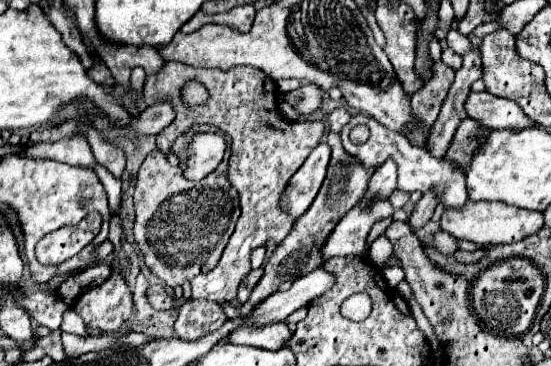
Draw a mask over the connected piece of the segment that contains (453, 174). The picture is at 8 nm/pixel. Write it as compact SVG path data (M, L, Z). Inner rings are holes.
M356 115L350 119L350 123L342 129L340 133L344 149L358 157L364 165L374 165L380 167L386 157L392 157L398 163L398 189L402 191L420 191L426 193L428 189L436 189L436 197L440 197L440 205L444 209L462 209L468 203L468 189L466 189L466 181L464 181L464 169L456 169L456 165L452 165L450 161L444 159L434 159L424 147L414 147L408 143L408 139L400 133L392 133L390 129L384 129L384 125L380 125L378 121L374 121L372 117L366 115ZM366 123L370 129L370 139L364 145L354 145L350 141L350 131L360 125Z

